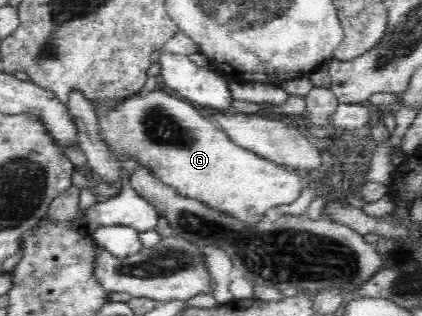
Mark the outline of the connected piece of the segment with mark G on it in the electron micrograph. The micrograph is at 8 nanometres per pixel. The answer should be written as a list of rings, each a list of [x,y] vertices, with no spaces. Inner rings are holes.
[[[154,90],[144,98],[130,94],[130,98],[112,102],[112,106],[118,106],[118,110],[108,108],[106,104],[98,104],[98,108],[93,110],[97,116],[98,135],[108,148],[112,146],[116,154],[128,154],[128,158],[134,154],[140,164],[150,168],[153,176],[166,187],[176,190],[176,194],[196,199],[197,202],[204,203],[219,214],[234,218],[245,226],[256,226],[262,222],[269,209],[294,202],[300,192],[308,187],[308,178],[236,145],[208,116],[200,114],[194,108],[195,104],[168,96],[162,90]]]

